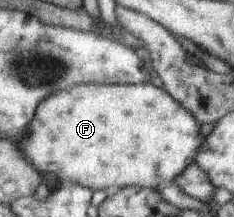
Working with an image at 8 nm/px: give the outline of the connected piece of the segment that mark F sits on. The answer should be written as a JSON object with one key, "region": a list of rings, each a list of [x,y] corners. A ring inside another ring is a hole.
{"region":[[[152,83],[145,84],[76,84],[74,87],[69,87],[67,90],[57,91],[52,94],[50,99],[44,101],[44,107],[38,109],[36,119],[31,123],[30,132],[27,137],[22,140],[20,149],[25,152],[25,156],[44,174],[52,173],[56,175],[57,179],[64,182],[79,183],[87,188],[92,188],[94,191],[103,189],[107,192],[114,190],[123,190],[130,186],[142,186],[145,188],[159,188],[165,187],[169,184],[174,184],[179,178],[180,174],[187,171],[188,166],[194,165],[198,159],[198,153],[203,150],[203,145],[207,140],[202,137],[202,131],[198,117],[194,112],[179,100],[175,98],[166,88],[156,87]]]}

